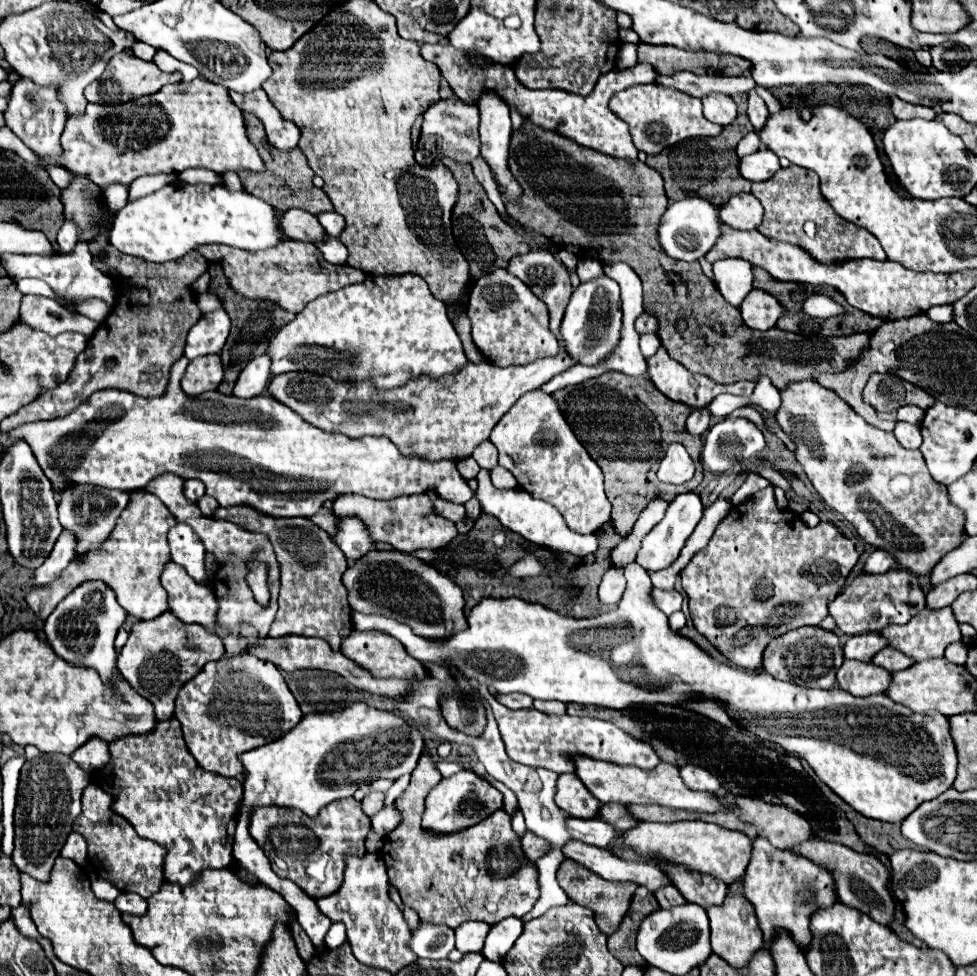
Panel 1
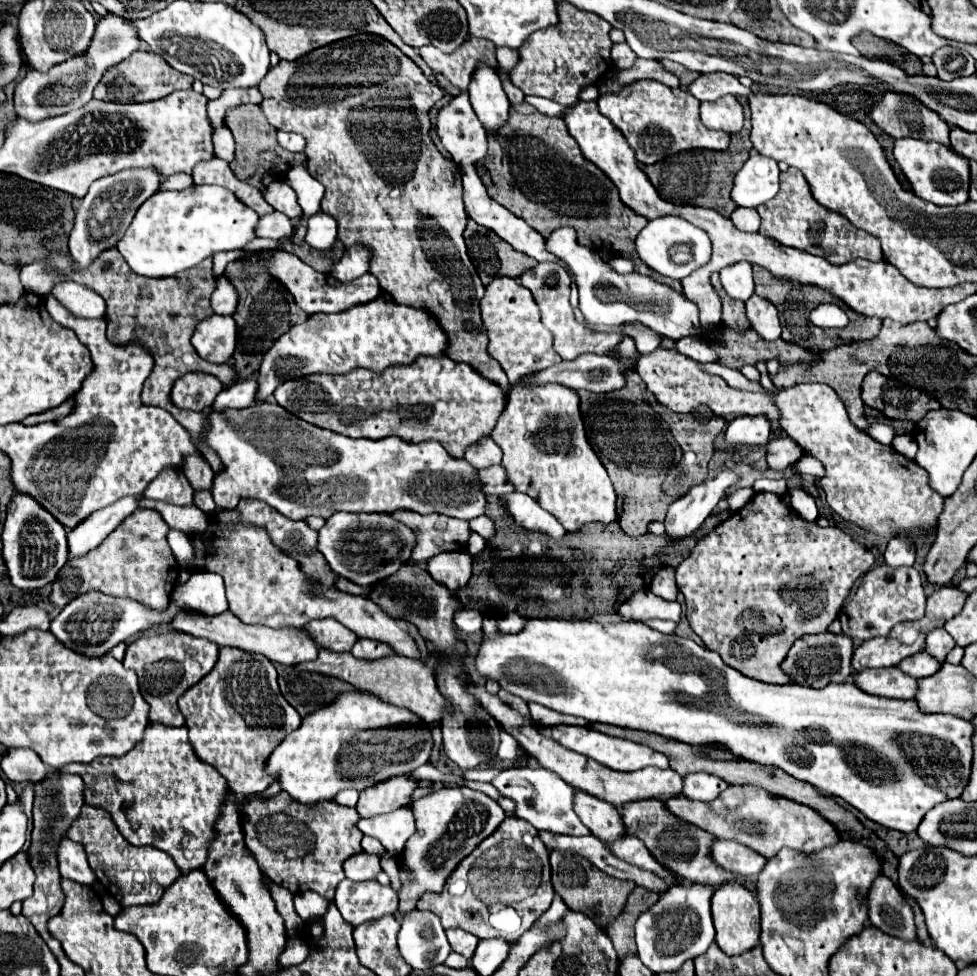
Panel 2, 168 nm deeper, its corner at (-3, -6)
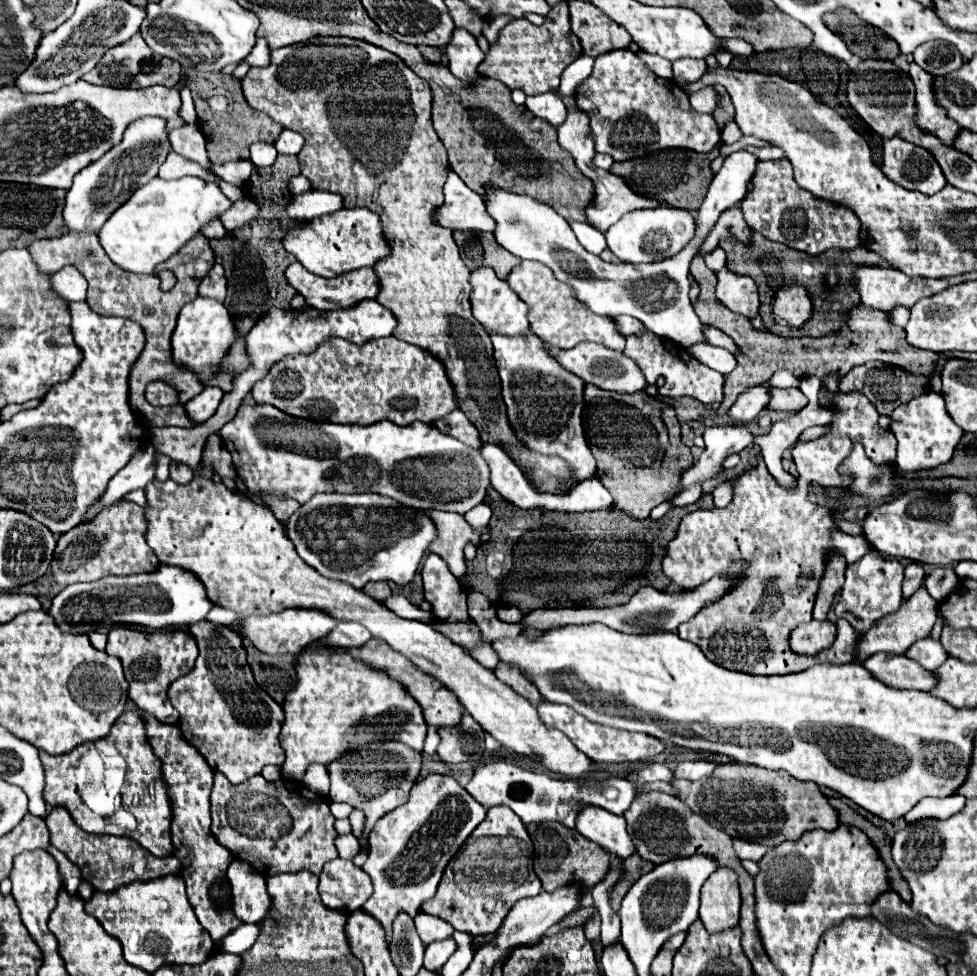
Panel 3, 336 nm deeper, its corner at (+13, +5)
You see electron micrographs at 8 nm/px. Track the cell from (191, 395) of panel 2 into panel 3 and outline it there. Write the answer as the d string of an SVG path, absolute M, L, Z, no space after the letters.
M152 381L146 387L146 399L152 405L178 405L178 391L166 381Z

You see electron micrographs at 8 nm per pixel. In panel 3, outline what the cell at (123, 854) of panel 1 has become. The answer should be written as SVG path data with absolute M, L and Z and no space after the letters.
M56 805L46 817L48 831L52 831L52 845L62 851L74 865L80 867L84 881L90 881L96 891L116 891L122 885L130 885L132 881L146 881L164 877L180 871L180 861L170 855L156 861L148 851L144 851L134 839L128 837L112 837L112 835L94 835L80 831L80 827L72 821L72 815L62 805Z

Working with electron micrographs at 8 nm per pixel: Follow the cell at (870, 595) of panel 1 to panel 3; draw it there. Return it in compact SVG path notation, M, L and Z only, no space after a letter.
M870 551L846 567L846 583L840 591L840 601L834 607L836 617L846 619L858 633L868 631L876 619L898 611L902 603L902 579L904 565L898 559L884 559L878 551Z

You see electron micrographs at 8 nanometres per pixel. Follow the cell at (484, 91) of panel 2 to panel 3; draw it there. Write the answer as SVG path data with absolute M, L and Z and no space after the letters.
M454 29L452 41L446 45L446 57L450 61L448 67L452 75L468 85L476 83L476 79L480 77L478 65L484 61L484 53L480 51L476 39L468 35L468 31Z

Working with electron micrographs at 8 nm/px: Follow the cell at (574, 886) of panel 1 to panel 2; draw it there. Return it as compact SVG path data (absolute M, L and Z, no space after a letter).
M552 850L550 864L552 864L552 884L554 884L556 894L560 898L564 898L564 904L570 910L588 914L588 918L592 918L596 922L596 926L600 926L600 928L606 928L622 912L620 908L624 908L628 894L636 886L634 882L608 878L608 874L596 870L596 866L592 866L586 858L582 860L580 856L576 856L572 852Z

